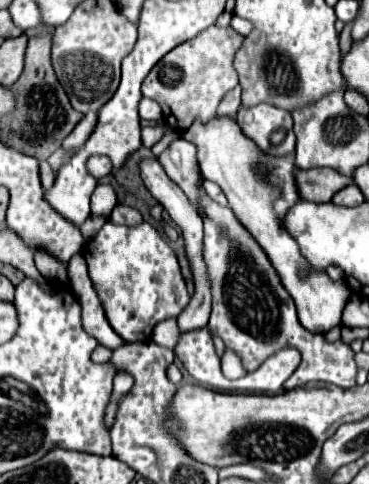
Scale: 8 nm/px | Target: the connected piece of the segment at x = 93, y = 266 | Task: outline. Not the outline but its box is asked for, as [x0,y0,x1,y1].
[85,221,189,343]

